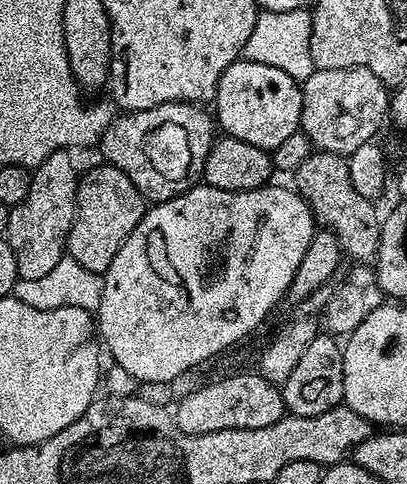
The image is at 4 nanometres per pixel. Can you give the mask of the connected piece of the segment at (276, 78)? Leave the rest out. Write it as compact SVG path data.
M241 58L226 66L218 82L214 107L214 120L223 135L271 150L300 131L302 84L290 78L286 70L278 70L278 66Z

